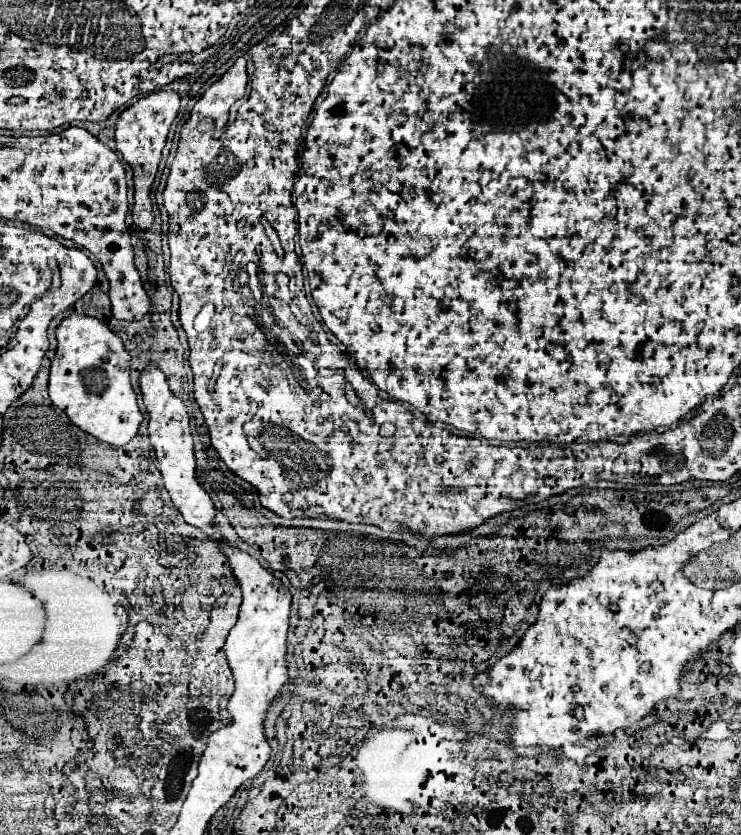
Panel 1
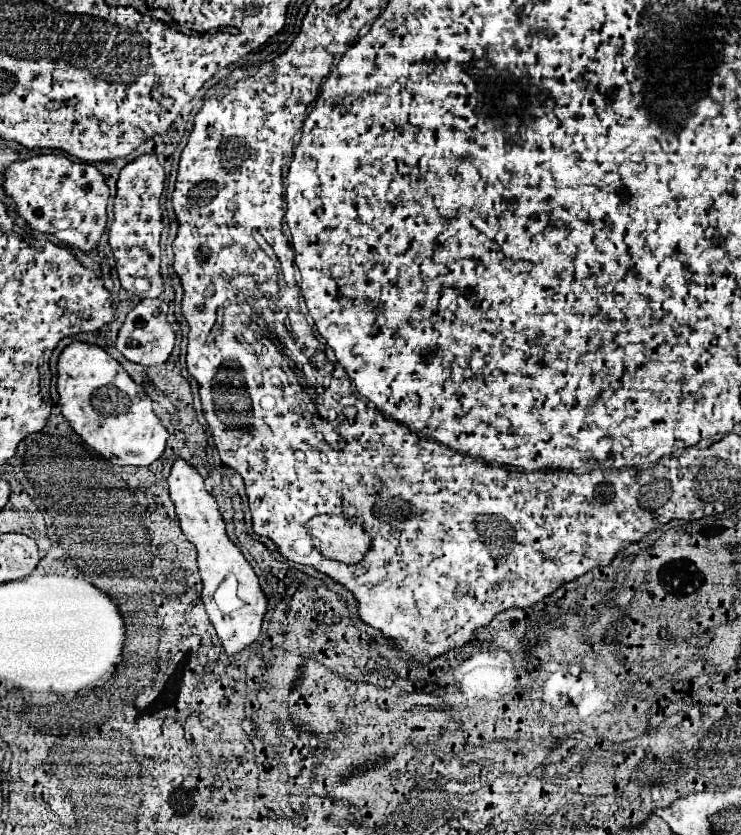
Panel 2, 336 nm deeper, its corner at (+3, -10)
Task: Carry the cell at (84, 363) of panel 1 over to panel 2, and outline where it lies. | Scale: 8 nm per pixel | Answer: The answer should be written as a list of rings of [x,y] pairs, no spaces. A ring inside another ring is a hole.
[[[73,341],[63,349],[57,363],[57,391],[71,429],[113,465],[151,465],[163,455],[169,433],[153,413],[151,399],[99,345]]]

